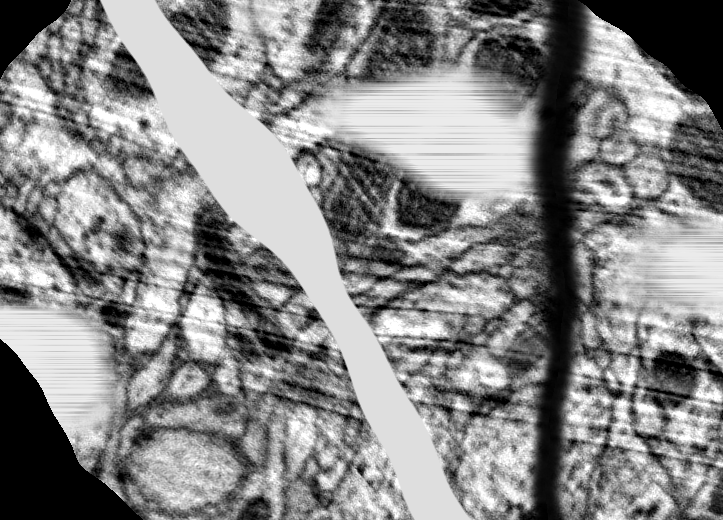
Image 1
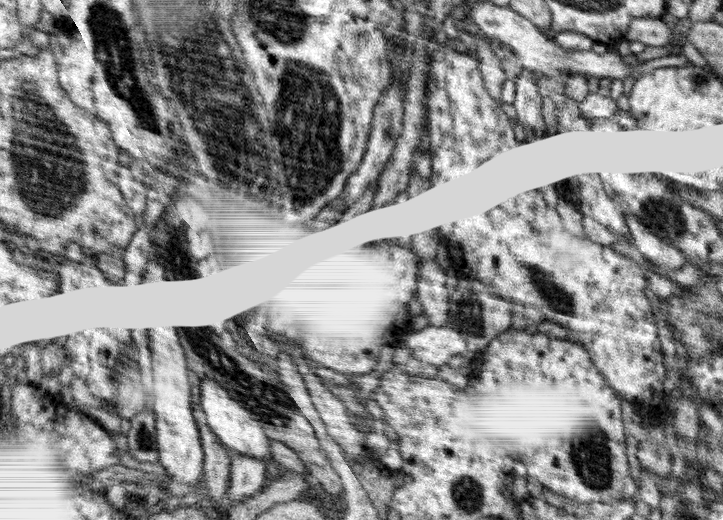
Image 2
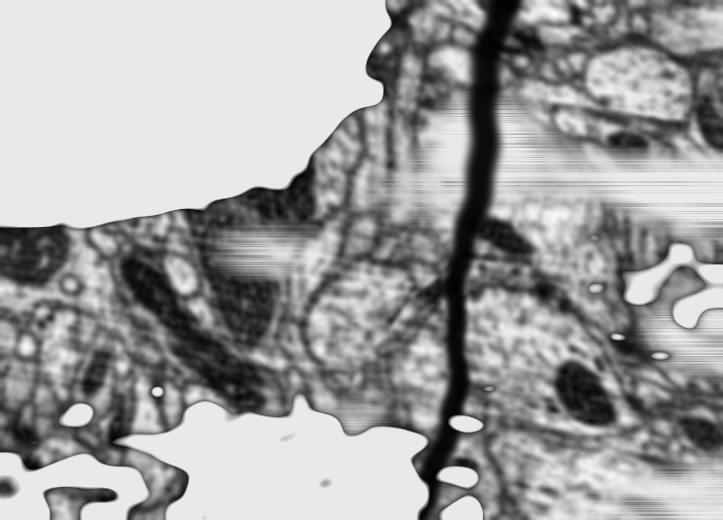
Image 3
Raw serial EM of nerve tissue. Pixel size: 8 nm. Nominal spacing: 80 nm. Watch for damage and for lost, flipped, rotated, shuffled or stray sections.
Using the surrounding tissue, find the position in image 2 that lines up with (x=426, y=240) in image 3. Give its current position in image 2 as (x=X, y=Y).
(x=423, y=185)

